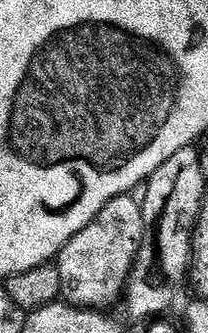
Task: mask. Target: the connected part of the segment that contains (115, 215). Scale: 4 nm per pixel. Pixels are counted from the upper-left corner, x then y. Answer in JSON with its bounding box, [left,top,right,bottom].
[56,194,147,309]

